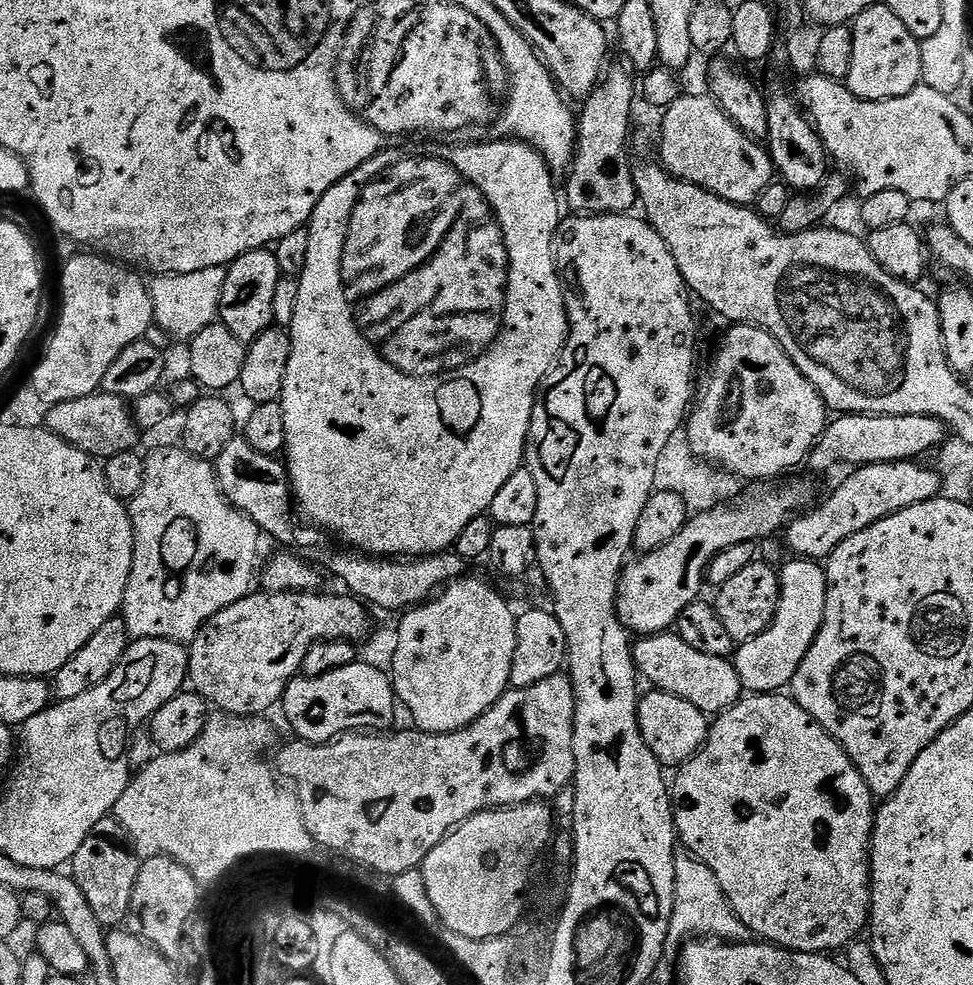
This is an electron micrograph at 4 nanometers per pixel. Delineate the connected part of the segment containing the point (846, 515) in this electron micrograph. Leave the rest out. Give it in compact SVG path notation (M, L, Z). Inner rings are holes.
M911 460L886 462L885 464L866 464L857 467L824 501L821 499L807 514L800 514L787 525L788 544L793 548L795 555L800 558L824 562L829 556L854 534L862 534L874 522L894 514L898 510L906 510L910 506L918 506L927 500L937 499L941 495L941 474L935 467L919 468L919 463Z

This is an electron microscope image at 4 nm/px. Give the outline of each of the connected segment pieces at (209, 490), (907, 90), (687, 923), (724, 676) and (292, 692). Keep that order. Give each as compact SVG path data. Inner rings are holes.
M183 446L176 448L160 448L153 456L147 457L146 482L142 482L142 490L127 505L128 514L132 518L132 532L134 533L134 558L132 559L132 569L130 570L130 582L126 586L124 595L124 607L122 615L128 635L132 638L143 638L146 636L162 636L165 638L191 638L198 634L205 620L214 618L226 606L238 602L242 597L249 595L253 591L252 579L257 579L256 559L260 556L260 540L262 533L260 527L250 519L245 512L238 511L233 504L224 497L224 491L220 488L220 479L216 476L216 469L209 461L199 460L198 457L190 455Z
M887 3L870 6L851 25L854 34L854 58L850 62L848 89L860 100L889 100L902 98L921 87L921 41L906 30L906 25L890 10Z
M691 854L677 855L674 862L674 910L670 918L670 930L666 938L664 955L668 958L679 957L680 949L693 938L715 938L729 942L744 942L750 933L738 914L730 906L714 870Z
M671 631L661 632L654 636L640 636L635 641L632 656L636 659L636 670L641 677L649 680L653 689L666 694L678 694L678 698L686 698L693 706L698 706L709 717L715 718L720 713L730 710L745 695L738 671L731 659L714 654L702 654L702 650L694 650L694 646L686 646L686 642Z
M357 662L342 666L342 670L330 670L330 674L297 676L284 688L283 708L289 726L296 731L295 739L308 744L328 744L357 730L391 729L398 701L387 671Z

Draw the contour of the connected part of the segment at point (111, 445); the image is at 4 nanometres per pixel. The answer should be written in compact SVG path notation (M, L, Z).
M103 390L86 398L74 398L74 402L58 402L47 409L46 427L70 446L82 450L103 462L114 458L114 454L126 454L137 447L142 433L132 417L129 401Z

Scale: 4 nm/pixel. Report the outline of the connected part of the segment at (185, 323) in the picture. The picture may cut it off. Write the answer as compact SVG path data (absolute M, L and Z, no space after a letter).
M227 267L198 270L194 274L160 274L151 281L152 314L154 323L168 332L169 337L176 336L184 342L210 326L220 315L222 286L226 286Z

